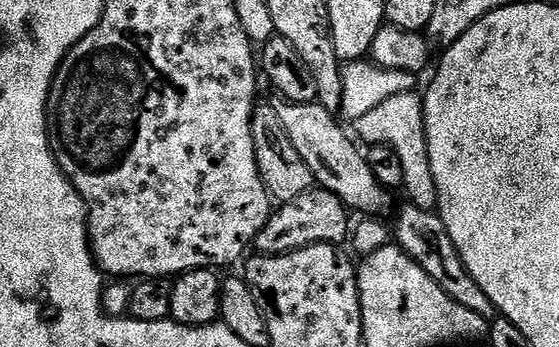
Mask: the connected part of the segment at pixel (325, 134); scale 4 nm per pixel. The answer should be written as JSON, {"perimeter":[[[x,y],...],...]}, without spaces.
{"perimeter":[[[283,103],[278,106],[278,110],[279,122],[287,132],[287,138],[293,143],[297,155],[305,159],[316,182],[333,195],[337,195],[340,203],[346,205],[352,214],[379,215],[387,205],[388,190],[383,189],[377,179],[373,179],[373,171],[369,171],[366,156],[361,149],[359,153],[360,146],[352,140],[349,133],[347,138],[346,131],[335,123],[336,118],[318,103]]]}

